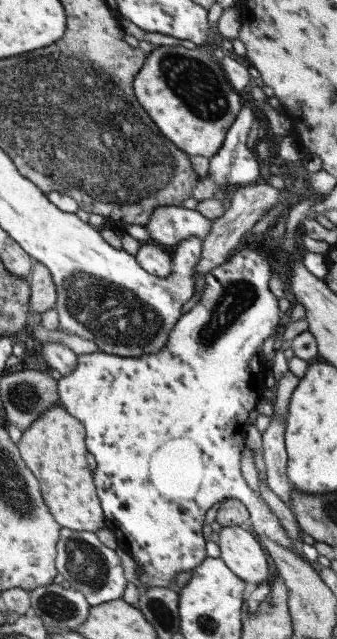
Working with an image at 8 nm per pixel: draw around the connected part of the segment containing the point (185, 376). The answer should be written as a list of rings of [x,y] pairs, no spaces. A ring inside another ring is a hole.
[[[241,249],[235,255],[231,255],[225,263],[217,265],[215,269],[211,269],[205,275],[205,289],[203,289],[201,299],[187,313],[183,313],[183,317],[177,321],[175,329],[171,329],[169,339],[165,343],[165,351],[149,355],[149,357],[115,357],[111,353],[99,353],[99,351],[97,353],[89,353],[89,355],[79,355],[77,357],[77,369],[71,375],[65,375],[65,377],[61,377],[57,381],[57,393],[59,393],[59,399],[61,399],[61,407],[67,411],[67,415],[77,419],[85,427],[85,449],[95,459],[95,471],[91,473],[93,487],[97,491],[99,505],[101,505],[105,521],[107,521],[107,529],[113,533],[117,549],[129,553],[133,563],[139,563],[139,569],[141,569],[139,581],[145,583],[145,589],[169,589],[169,585],[175,583],[175,577],[177,577],[179,571],[193,571],[193,569],[197,569],[197,565],[201,565],[201,561],[207,559],[201,525],[205,523],[207,509],[213,503],[223,501],[223,499],[239,499],[247,507],[249,519],[253,523],[253,531],[259,537],[265,537],[271,543],[275,543],[275,545],[287,549],[289,553],[297,555],[299,559],[303,559],[301,557],[303,555],[301,547],[289,539],[287,531],[279,523],[277,515],[269,509],[267,501],[261,495],[255,495],[249,489],[249,485],[245,483],[245,479],[241,475],[241,465],[239,465],[239,455],[241,455],[241,451],[245,447],[245,437],[247,437],[245,431],[247,431],[247,427],[251,427],[249,413],[261,401],[261,395],[263,395],[263,389],[265,389],[263,387],[263,377],[265,377],[265,371],[269,369],[265,357],[261,355],[261,347],[263,347],[265,339],[275,337],[277,323],[283,319],[283,313],[277,307],[279,299],[269,289],[269,281],[271,281],[269,261],[261,253],[257,253],[257,251]]]

